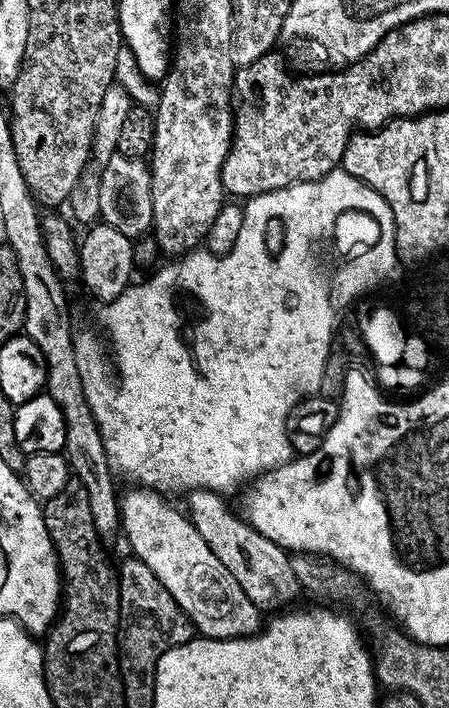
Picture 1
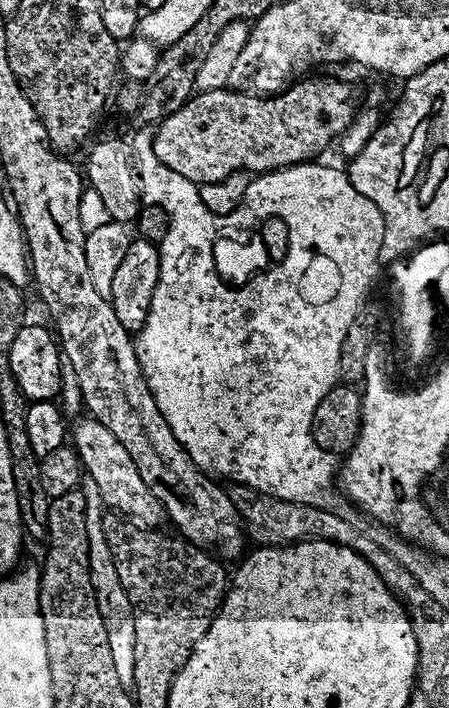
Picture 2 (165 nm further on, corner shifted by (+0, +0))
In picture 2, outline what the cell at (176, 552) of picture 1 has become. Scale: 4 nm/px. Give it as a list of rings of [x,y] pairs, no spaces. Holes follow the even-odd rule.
[[[80,418],[71,425],[70,440],[76,452],[80,455],[81,469],[94,483],[98,485],[98,494],[102,494],[102,502],[105,509],[119,514],[134,524],[145,528],[155,529],[160,523],[165,523],[166,513],[164,507],[154,498],[150,486],[142,482],[142,474],[138,474],[138,466],[134,466],[134,458],[130,458],[126,446],[102,426],[102,422],[91,418]],[[77,423],[77,424],[76,424]],[[73,440],[73,441],[72,441]]]

